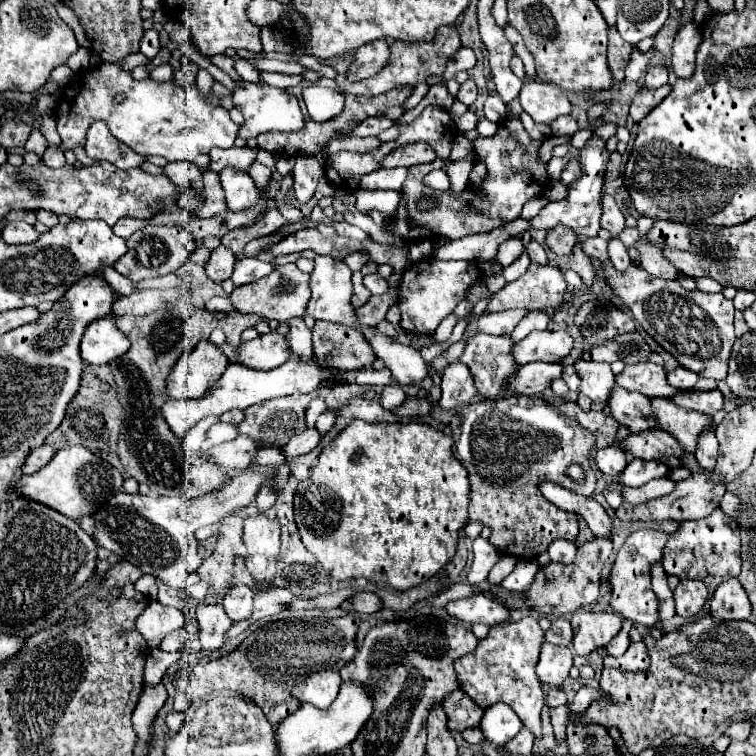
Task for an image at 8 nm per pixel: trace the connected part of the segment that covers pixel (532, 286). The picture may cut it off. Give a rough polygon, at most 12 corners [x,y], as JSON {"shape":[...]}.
{"shape":[[530,263],[484,313],[558,307],[566,281],[558,267]]}

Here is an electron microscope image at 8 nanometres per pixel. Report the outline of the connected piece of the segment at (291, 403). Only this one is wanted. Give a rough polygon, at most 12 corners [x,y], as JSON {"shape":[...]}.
{"shape":[[312,395],[244,409],[240,433],[258,447],[286,445],[306,429]]}

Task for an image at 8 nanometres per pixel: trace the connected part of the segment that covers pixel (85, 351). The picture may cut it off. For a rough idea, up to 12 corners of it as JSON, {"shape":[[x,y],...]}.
{"shape":[[104,317],[80,343],[86,363],[106,365],[128,353],[130,339]]}

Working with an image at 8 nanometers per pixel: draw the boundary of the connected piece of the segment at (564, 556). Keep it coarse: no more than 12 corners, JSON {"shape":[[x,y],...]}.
{"shape":[[564,539],[548,549],[550,561],[572,565],[576,547]]}

